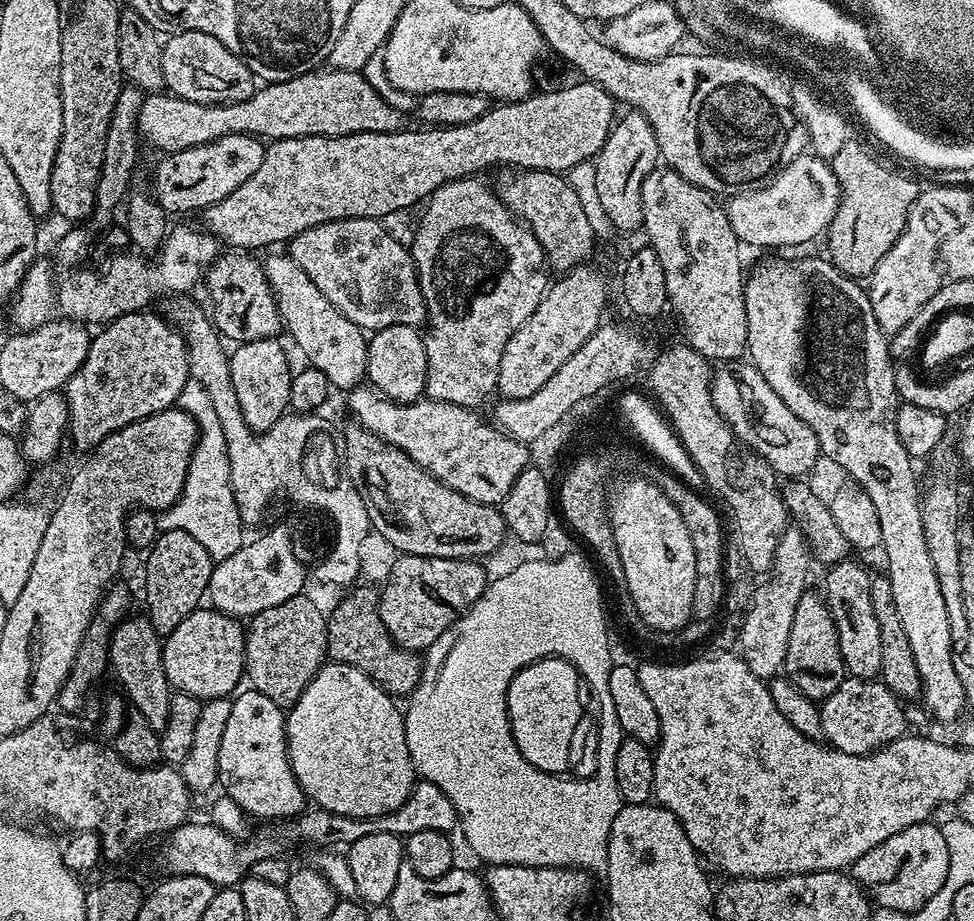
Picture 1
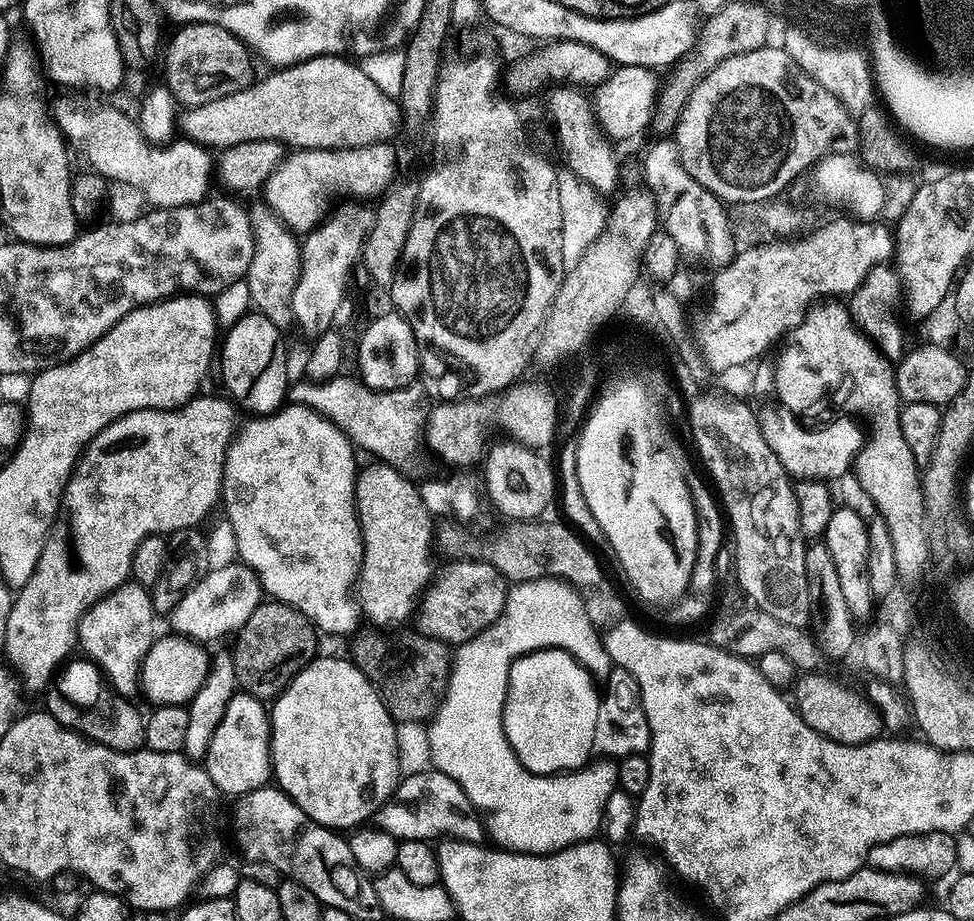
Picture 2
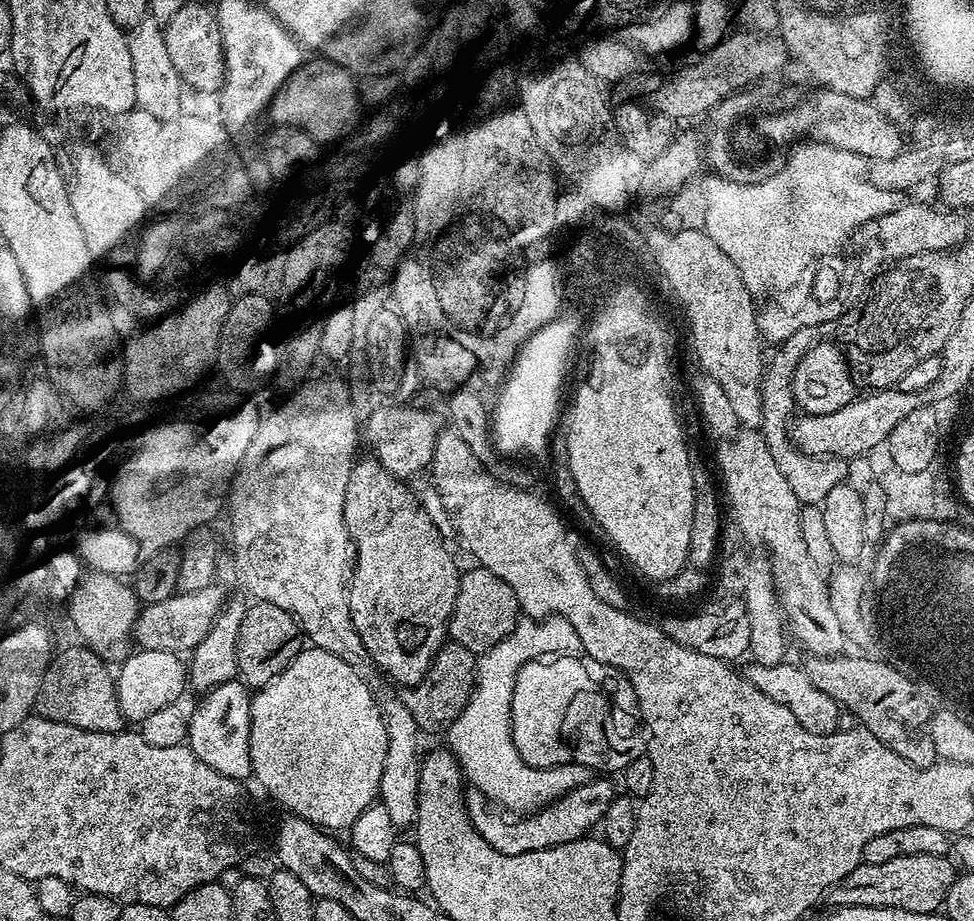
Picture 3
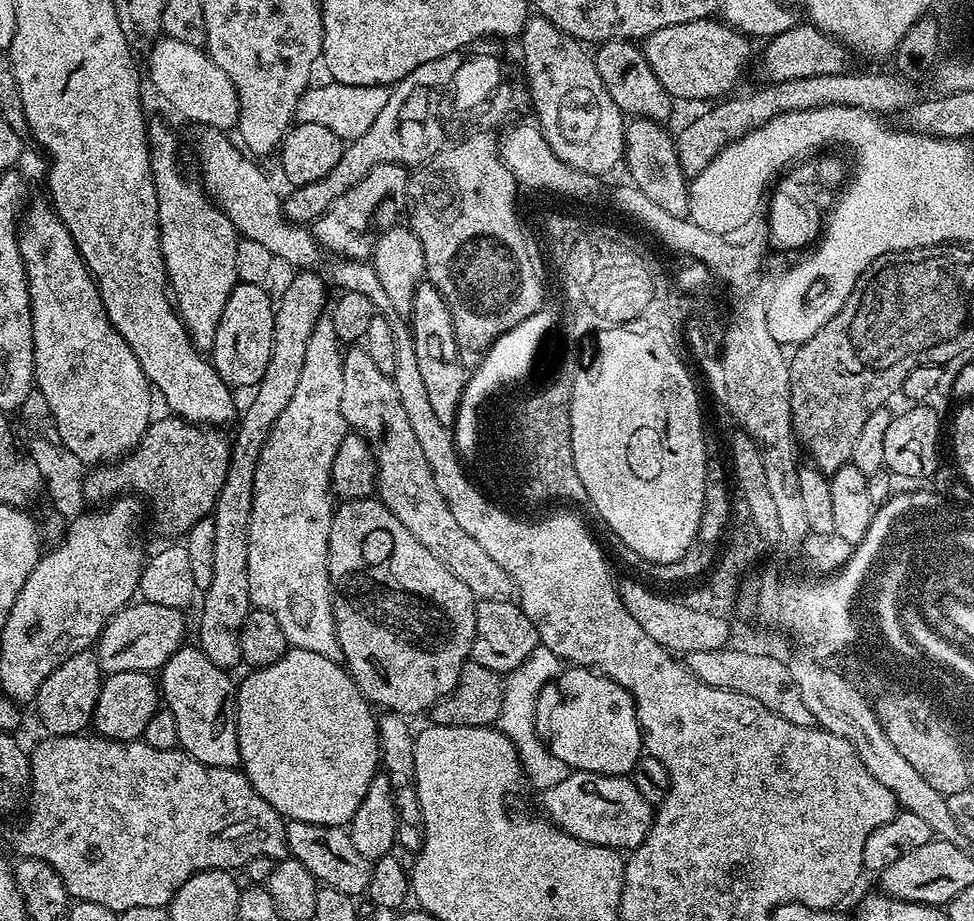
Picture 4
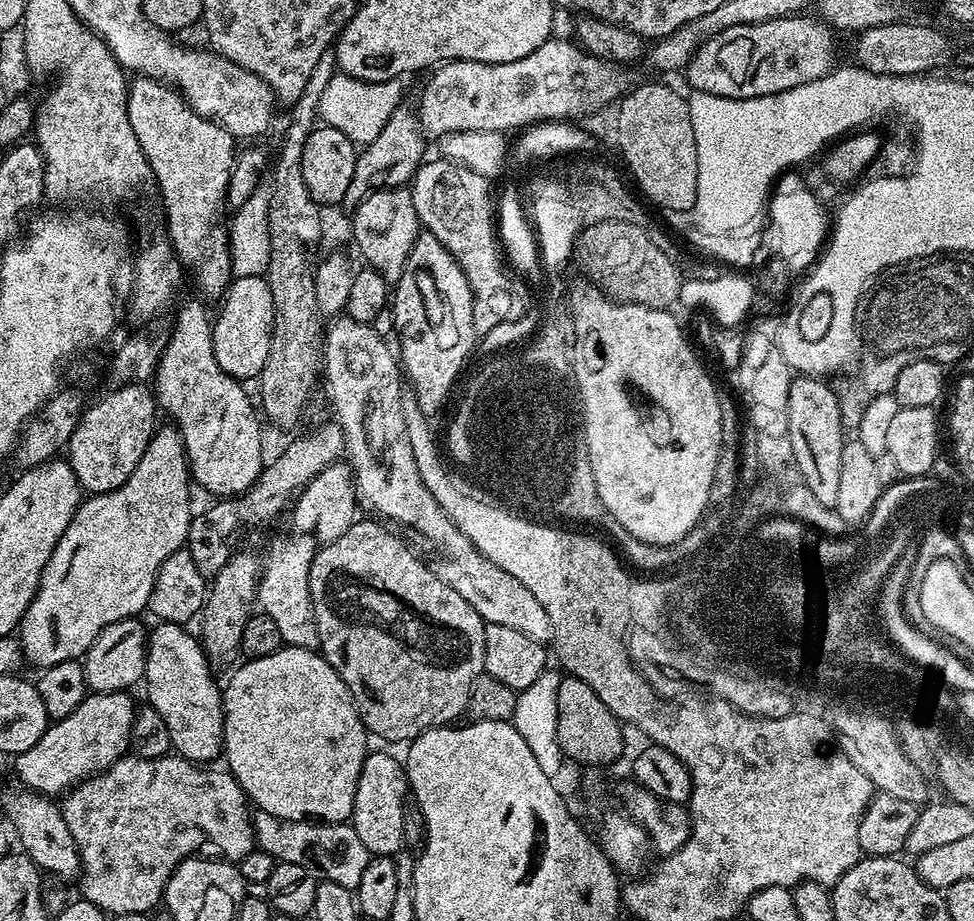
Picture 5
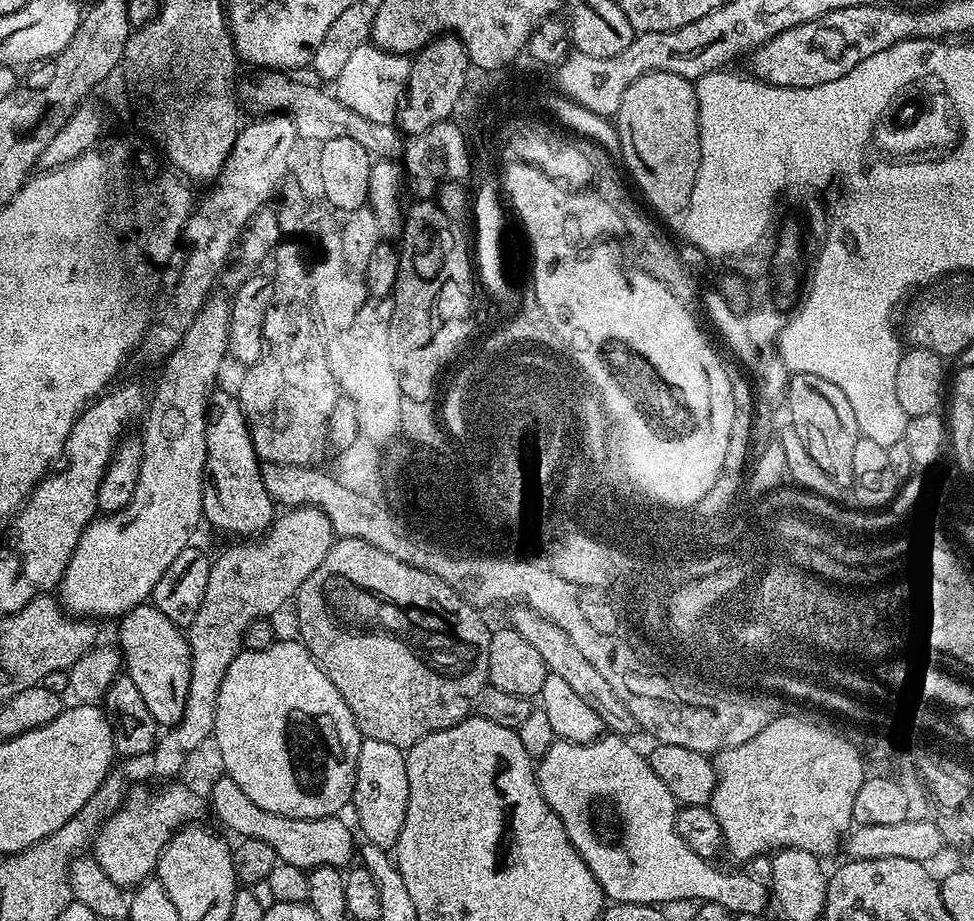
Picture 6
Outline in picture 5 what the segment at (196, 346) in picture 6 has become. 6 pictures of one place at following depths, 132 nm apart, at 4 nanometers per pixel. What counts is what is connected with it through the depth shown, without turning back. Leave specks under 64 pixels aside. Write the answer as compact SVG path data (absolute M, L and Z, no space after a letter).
M161 427L153 435L138 466L134 466L134 474L126 478L121 488L81 499L74 518L70 518L70 526L66 526L58 546L54 546L54 554L50 554L50 562L46 562L40 575L40 585L18 625L23 659L27 663L29 660L36 670L49 668L58 662L80 660L106 626L139 617L139 612L143 613L148 607L162 562L187 545L194 515L192 492L188 489L188 455L184 453L179 432L175 427L167 427Z

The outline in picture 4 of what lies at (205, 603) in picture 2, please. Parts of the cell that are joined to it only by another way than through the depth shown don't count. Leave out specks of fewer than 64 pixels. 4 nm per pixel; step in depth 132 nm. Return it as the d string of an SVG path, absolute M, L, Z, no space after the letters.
M133 602L111 616L100 631L100 639L94 648L100 660L101 673L134 670L152 674L163 668L165 662L185 643L184 616L181 609L143 602Z

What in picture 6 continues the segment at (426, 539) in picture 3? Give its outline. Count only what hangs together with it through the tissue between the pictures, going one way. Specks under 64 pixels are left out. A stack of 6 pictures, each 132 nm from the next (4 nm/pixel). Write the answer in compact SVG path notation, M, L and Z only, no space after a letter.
M345 536L333 539L330 550L326 554L326 558L322 558L318 570L314 570L314 574L310 574L310 578L306 578L306 582L302 582L302 586L296 591L295 604L296 628L300 631L298 633L300 643L312 655L314 662L318 662L318 666L326 674L326 678L330 678L330 682L334 682L334 686L338 690L338 694L342 694L346 706L350 706L350 710L356 716L356 725L363 739L390 742L390 746L398 746L401 750L407 750L422 738L426 738L426 734L446 730L473 715L476 699L479 698L480 691L488 684L492 632L490 627L488 628L487 622L480 617L483 615L456 593L449 581L399 561L398 558L376 549L368 542Z

